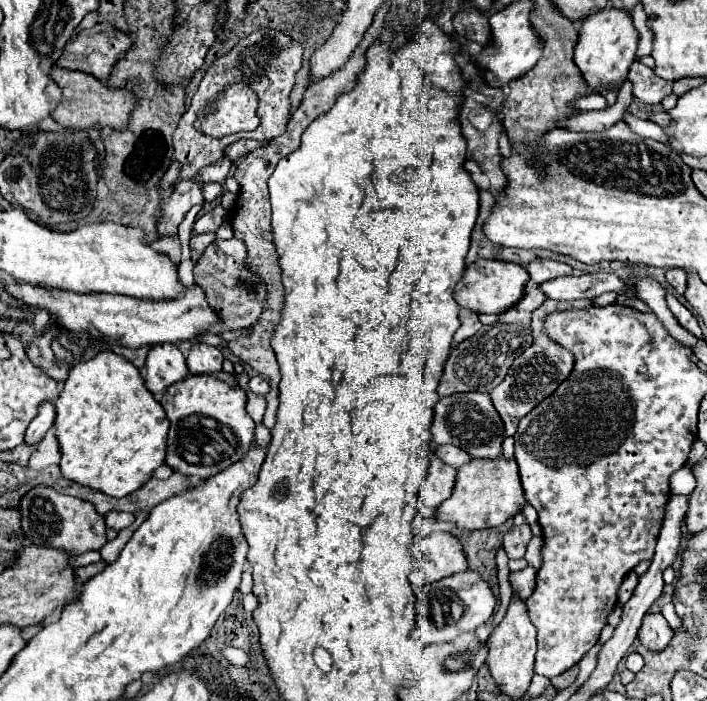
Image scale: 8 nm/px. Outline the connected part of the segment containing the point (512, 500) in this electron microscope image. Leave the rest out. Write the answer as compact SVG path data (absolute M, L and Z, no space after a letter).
M495 458L495 460L471 460L457 472L457 482L449 500L437 508L437 518L457 524L465 530L481 530L501 526L511 516L519 514L525 504L519 468L513 458Z

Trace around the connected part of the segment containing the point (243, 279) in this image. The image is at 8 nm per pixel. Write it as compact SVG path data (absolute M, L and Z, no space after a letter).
M237 238L231 240L215 240L213 244L207 246L207 250L201 254L201 258L193 266L193 276L195 284L203 288L205 298L209 298L209 306L221 314L221 326L213 330L213 334L221 332L231 332L231 330L241 330L249 328L261 314L263 304L265 304L265 286L257 274L247 270L243 264L245 258L245 244L239 242Z

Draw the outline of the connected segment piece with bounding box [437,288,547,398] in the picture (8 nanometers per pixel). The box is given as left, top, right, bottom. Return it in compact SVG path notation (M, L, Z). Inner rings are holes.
M531 288L521 298L521 302L517 302L517 306L511 306L505 314L499 314L493 326L481 328L473 338L455 346L447 358L437 394L443 398L457 392L491 392L497 384L501 384L513 360L525 350L525 344L533 342L531 314L545 300L547 298L545 294L541 294L541 288Z

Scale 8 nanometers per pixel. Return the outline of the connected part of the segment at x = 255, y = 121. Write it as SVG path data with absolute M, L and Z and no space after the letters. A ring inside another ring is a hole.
M235 82L233 86L225 88L221 94L217 94L211 102L207 102L205 110L195 120L195 128L211 138L223 138L229 134L255 130L261 122L257 116L257 106L259 106L257 94L251 90L251 86L245 82Z

